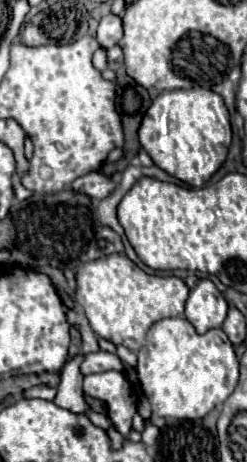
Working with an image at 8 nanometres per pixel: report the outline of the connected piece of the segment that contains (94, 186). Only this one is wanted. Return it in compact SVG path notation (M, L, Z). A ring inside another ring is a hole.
M90 171L78 177L76 181L72 181L72 189L78 193L86 193L88 197L94 197L94 199L104 199L112 193L114 181L112 177L102 175L100 171Z

